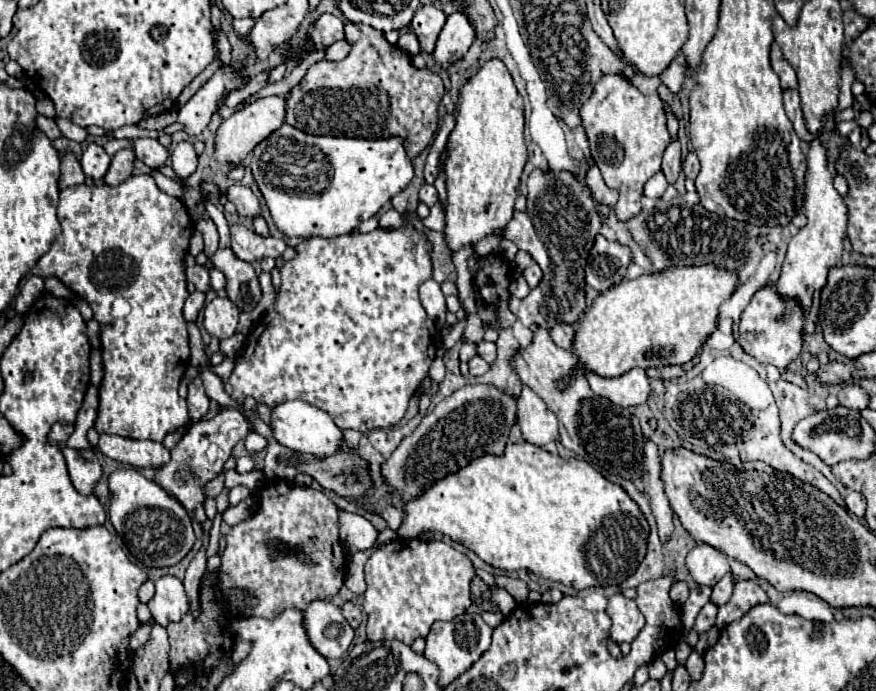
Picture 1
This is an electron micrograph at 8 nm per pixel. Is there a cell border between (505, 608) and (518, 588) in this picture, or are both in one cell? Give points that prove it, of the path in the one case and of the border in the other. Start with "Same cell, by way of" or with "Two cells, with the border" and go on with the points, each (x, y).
Two cells, with the border (499, 587), (505, 588), (514, 597), (514, 600), (517, 603)

